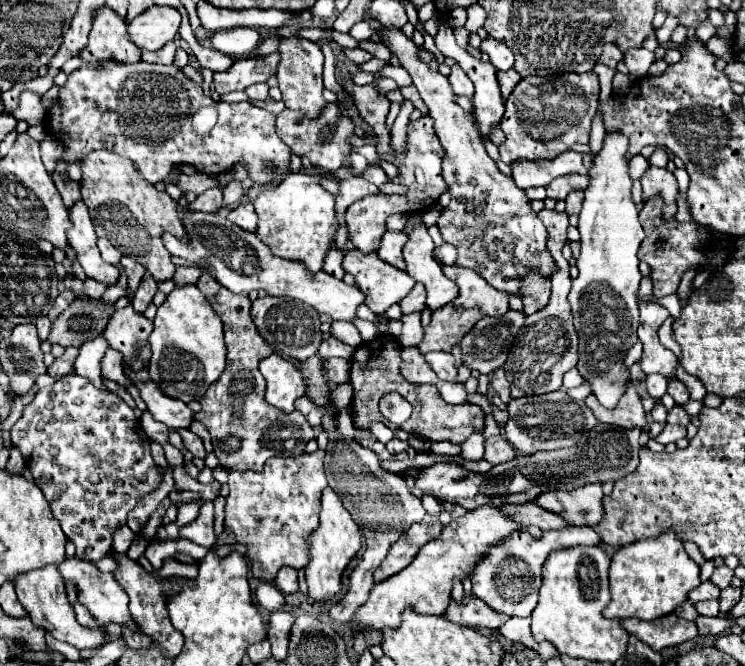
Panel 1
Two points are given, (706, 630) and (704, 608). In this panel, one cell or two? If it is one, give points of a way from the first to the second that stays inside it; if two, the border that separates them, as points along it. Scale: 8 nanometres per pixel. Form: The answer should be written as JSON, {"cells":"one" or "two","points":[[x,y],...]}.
{"cells":"two","points":[[698,616],[718,617],[721,615]]}

